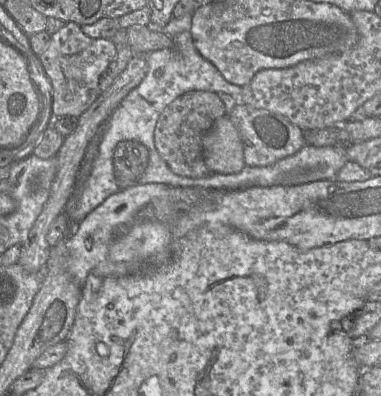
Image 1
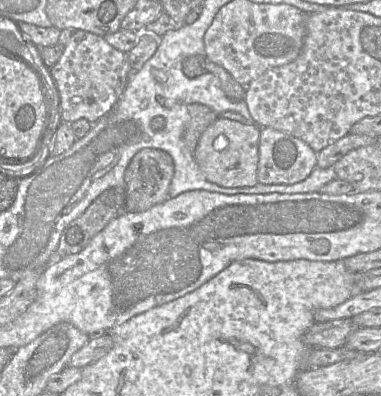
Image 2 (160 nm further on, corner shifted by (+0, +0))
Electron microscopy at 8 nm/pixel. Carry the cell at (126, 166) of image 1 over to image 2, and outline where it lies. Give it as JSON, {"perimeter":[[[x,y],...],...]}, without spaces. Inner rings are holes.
{"perimeter":[[[155,148],[137,152],[124,174],[126,211],[143,212],[169,199],[173,175],[173,159],[167,152]]]}

